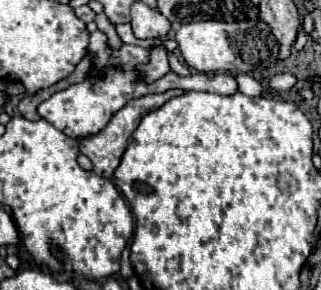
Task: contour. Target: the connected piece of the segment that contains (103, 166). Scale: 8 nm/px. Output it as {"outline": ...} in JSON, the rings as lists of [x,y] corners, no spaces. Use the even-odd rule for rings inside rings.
{"outline":[[[165,91],[163,95],[145,95],[143,99],[133,99],[131,103],[127,103],[123,109],[119,109],[119,111],[115,113],[115,117],[111,119],[111,123],[109,123],[101,133],[91,135],[91,137],[87,137],[87,139],[81,139],[81,141],[79,141],[79,149],[81,149],[83,155],[87,155],[87,157],[91,159],[93,171],[95,171],[97,175],[105,177],[105,179],[111,179],[113,173],[115,173],[115,169],[117,169],[119,163],[121,163],[121,157],[123,157],[123,153],[125,153],[125,147],[127,147],[127,143],[129,143],[129,139],[131,139],[135,127],[139,125],[141,117],[147,115],[147,111],[153,111],[153,109],[161,107],[169,97],[175,97],[175,95],[179,95],[179,93],[183,93],[183,91]]]}

